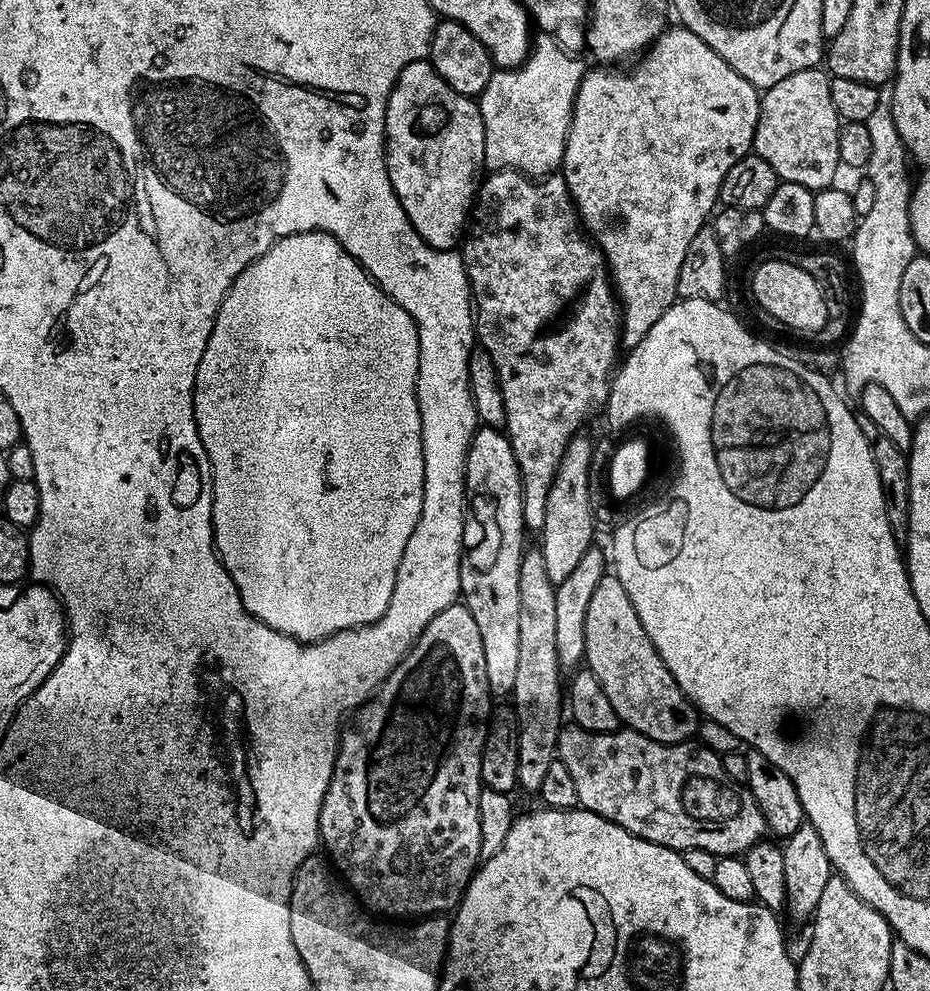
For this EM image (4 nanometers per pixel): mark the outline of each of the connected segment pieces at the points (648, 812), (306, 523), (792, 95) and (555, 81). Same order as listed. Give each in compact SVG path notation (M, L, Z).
M569 723L560 729L556 751L574 777L579 807L622 826L638 838L677 850L710 850L718 858L740 856L750 846L765 839L762 810L758 810L754 794L750 794L745 785L731 780L724 769L723 759L699 742L663 744L631 730L591 732Z
M303 232L290 234L270 246L266 254L262 254L230 286L228 293L222 298L218 314L214 318L214 326L210 334L210 342L206 342L206 350L202 350L202 362L198 362L192 405L194 406L194 422L198 430L198 438L202 438L202 446L210 458L212 471L212 540L216 544L216 552L224 569L230 574L238 594L242 598L242 606L254 618L258 618L266 626L299 640L302 644L318 644L328 636L338 634L342 630L361 628L367 624L378 622L382 614L386 614L386 606L390 606L390 594L394 594L394 582L398 578L398 562L402 562L402 553L406 550L406 542L410 542L410 534L414 534L414 526L418 526L418 518L422 514L422 494L424 493L424 459L422 458L422 422L416 397L416 379L418 378L418 330L414 318L387 296L378 287L375 280L368 275L364 267L356 261L345 248L333 238L329 232Z
M820 66L798 70L798 74L790 74L790 78L782 78L782 82L763 89L752 152L770 162L774 174L778 174L783 183L813 190L830 188L836 171L842 168L838 158L841 123L830 98L829 73Z
M540 34L535 37L532 50L516 68L495 69L479 96L477 104L482 114L486 142L484 163L491 171L520 171L533 178L555 173L564 163L564 147L572 121L574 98L586 71L573 53L566 51L554 38Z

